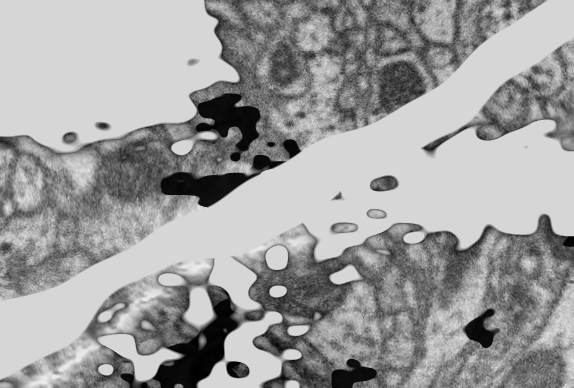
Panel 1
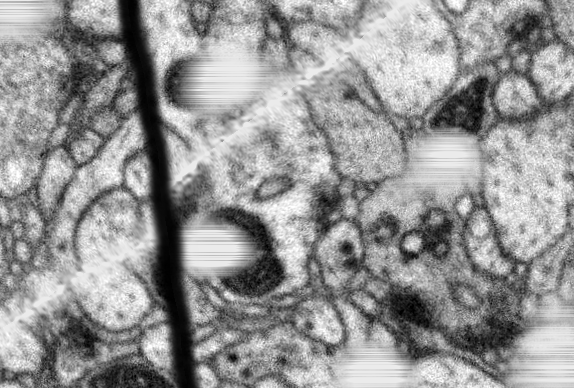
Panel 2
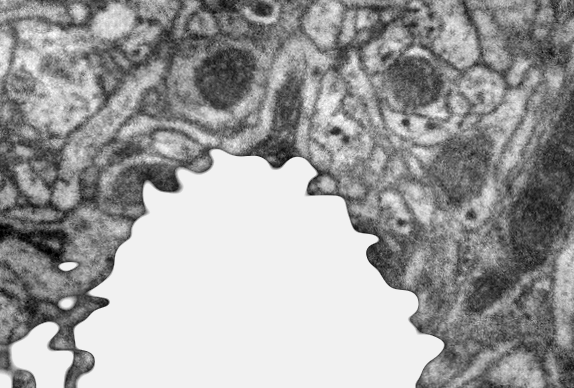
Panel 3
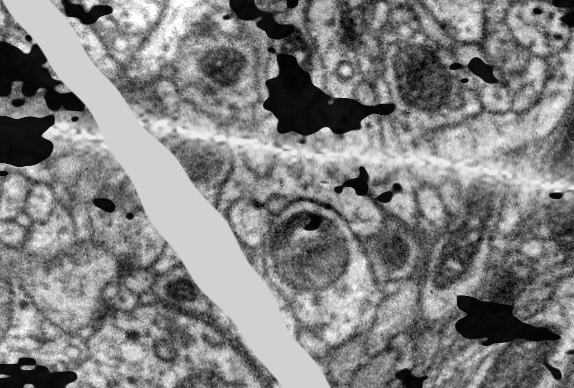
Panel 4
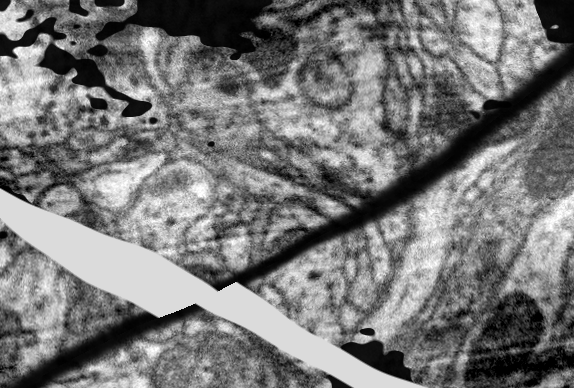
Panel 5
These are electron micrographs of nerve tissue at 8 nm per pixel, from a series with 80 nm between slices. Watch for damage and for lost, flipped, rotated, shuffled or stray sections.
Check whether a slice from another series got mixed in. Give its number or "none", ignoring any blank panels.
2

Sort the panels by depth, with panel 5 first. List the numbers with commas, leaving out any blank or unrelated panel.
5, 1, 4, 3

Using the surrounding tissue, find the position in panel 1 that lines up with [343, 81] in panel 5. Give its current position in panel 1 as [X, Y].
[305, 77]

